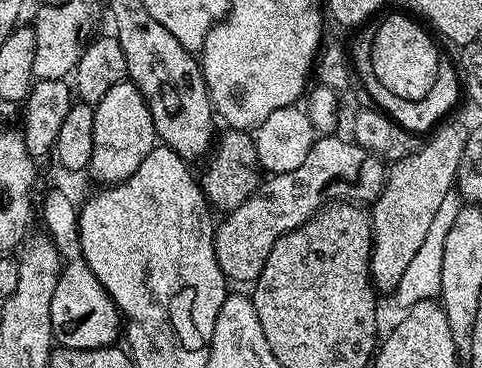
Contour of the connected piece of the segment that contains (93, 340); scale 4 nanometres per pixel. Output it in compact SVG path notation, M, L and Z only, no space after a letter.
M75 256L63 265L52 294L51 319L55 341L61 347L70 349L111 347L117 336L119 339L122 326L121 313L114 300L81 256Z

